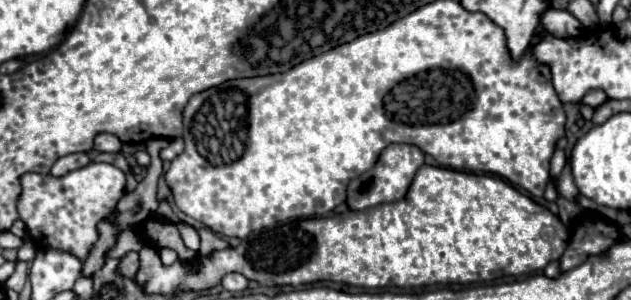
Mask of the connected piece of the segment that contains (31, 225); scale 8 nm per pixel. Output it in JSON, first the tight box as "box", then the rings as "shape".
{"box":[17,163,125,259],"shape":[[[89,163],[63,177],[25,173],[17,199],[19,217],[27,225],[29,237],[47,247],[75,253],[85,259],[97,239],[97,223],[105,219],[125,193],[125,173],[109,163]]]}

